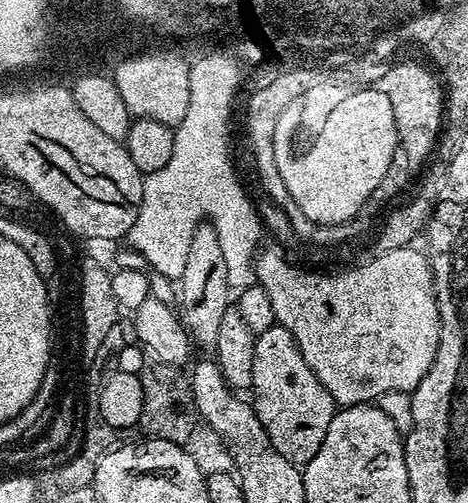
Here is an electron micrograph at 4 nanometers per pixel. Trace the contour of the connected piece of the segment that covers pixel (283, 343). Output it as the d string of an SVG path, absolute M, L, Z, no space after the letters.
M279 324L256 334L250 404L275 450L299 467L308 465L318 455L318 447L322 447L322 439L326 439L326 431L338 408L330 391L306 363L294 335Z

